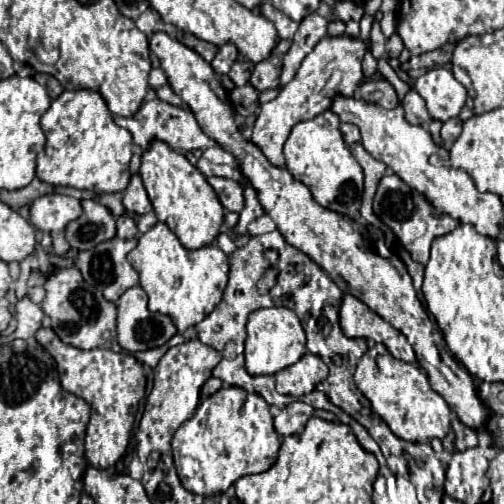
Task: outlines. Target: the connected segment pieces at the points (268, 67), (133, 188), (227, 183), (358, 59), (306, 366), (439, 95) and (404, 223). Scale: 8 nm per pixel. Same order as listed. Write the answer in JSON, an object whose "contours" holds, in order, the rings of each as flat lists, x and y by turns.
{"contours":[[[263,60,263,62,255,64,255,68,251,72,251,78,249,78,249,84,253,88,257,88,259,92,277,88,279,86,279,68,277,68,277,64,273,60]],[[135,174,131,178,131,182,129,182,127,190,125,190,125,196,123,196,123,206,135,218,139,218,139,216,143,216,143,214,147,214,147,212,153,210,139,174]],[[217,176,207,178,207,182,215,190,215,194,225,210,239,212,243,208,243,188,239,182,229,180,229,178,217,178]],[[347,34,321,38,315,50,303,60,295,78,281,88,279,96,267,104,261,104,261,114,255,120,251,142,265,154,265,158,273,166,279,166,279,168,285,166,283,144,297,122,311,120,317,114,325,112,335,92,345,96,357,94,363,82,363,56,369,48,371,48,369,42,363,42,361,38,349,38]],[[303,354,299,362,279,370,275,374,277,392,289,396,305,396,309,394,321,380,327,378,325,362,315,354]],[[447,68,427,70,415,80,413,90,425,100,431,118,439,122,455,118,467,98,465,86,459,84,453,72]],[[387,174,381,180,381,186,377,188,377,194,375,194,373,210,395,232,395,236,401,240,401,244,405,246,405,250,419,264,427,264,429,262,429,248,431,248,431,242,437,236,449,234,449,232,453,232,459,226,459,222,455,218,451,218,449,214,437,212,435,206,421,192,409,188,395,174]]]}

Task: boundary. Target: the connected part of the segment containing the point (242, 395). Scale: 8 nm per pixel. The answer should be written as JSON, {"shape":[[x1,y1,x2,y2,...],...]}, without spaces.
{"shape":[[223,386,217,394,203,398,195,414,181,424,173,436,173,460,181,484,201,496,225,492,247,474,261,474,273,466,279,438,273,428,267,402,237,386]]}

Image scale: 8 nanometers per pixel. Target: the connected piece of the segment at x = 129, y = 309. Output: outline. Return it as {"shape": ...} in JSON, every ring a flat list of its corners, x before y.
{"shape":[[133,286,129,288,119,300,117,300,117,310,119,310,119,316,117,316,117,340,121,344,123,350,135,354,135,352,143,352,143,350,151,350,151,348,159,348,163,344,167,344,175,334,177,334,177,328,173,324,173,320,165,314,159,314,159,312,151,312,147,308,147,294,141,286]]}

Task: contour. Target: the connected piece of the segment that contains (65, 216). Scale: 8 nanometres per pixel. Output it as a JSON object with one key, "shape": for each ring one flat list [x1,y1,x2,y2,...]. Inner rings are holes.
{"shape":[[45,194,31,204,31,224,49,234,63,232,69,222,83,214,81,200,61,194]]}

